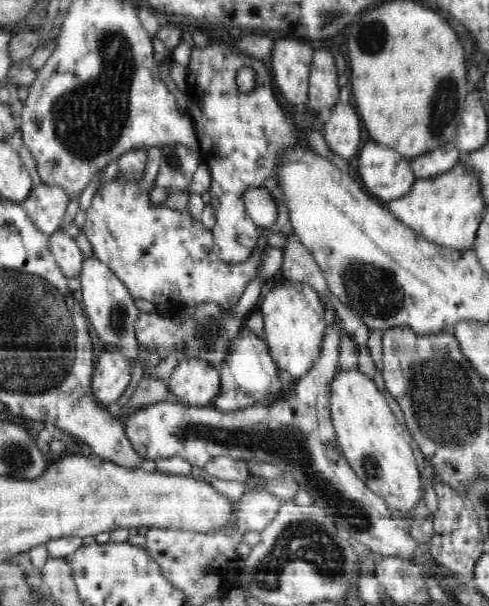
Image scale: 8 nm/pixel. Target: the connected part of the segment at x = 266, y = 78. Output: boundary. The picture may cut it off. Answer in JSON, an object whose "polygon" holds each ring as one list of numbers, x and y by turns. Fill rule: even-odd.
{"polygon":[[230,35,232,42,217,40,210,42,205,47,194,46,191,50,191,59,186,66,187,79,185,93,188,99,187,115,194,120,195,127,198,132,199,155,200,160,208,165,211,174,211,185,208,189,210,194,210,203,216,209,216,224,212,227,212,249,216,257,221,262,236,264,247,261,255,243,261,235,271,235,271,233,284,233,291,235,291,227,287,227,287,211,277,211,277,221,271,227,257,226,247,213,243,205,243,197,245,191,252,187,265,187,271,193,271,196,279,199,279,187,275,187,275,181,271,181,271,163,275,163,275,151,279,151,279,147,283,147,283,143,299,143,299,133,297,125,293,123,291,115,287,115,283,107,277,100,275,89,273,89,272,74,270,69,265,66,263,60,257,60,245,52,239,50,237,46,237,36],[249,66,255,70,257,76,257,85,253,91,249,93,241,93,241,89,237,86,237,75,239,68]]}

